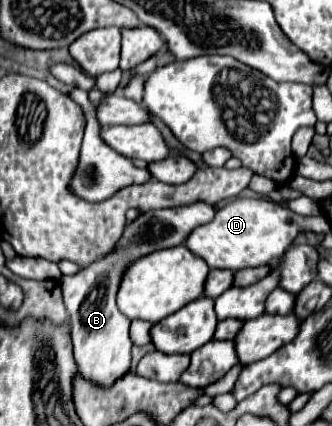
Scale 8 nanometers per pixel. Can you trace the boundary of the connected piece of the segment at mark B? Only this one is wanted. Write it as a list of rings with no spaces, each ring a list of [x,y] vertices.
[[[196,202],[190,206],[178,206],[178,208],[164,208],[140,214],[132,224],[126,226],[122,238],[114,246],[114,250],[92,262],[90,266],[82,268],[74,276],[62,276],[62,298],[70,316],[72,326],[72,346],[74,346],[74,360],[78,364],[78,374],[86,378],[92,384],[98,384],[102,388],[110,388],[116,380],[120,380],[124,374],[130,372],[132,362],[132,340],[128,336],[130,320],[118,312],[116,308],[116,292],[120,286],[120,278],[126,270],[126,266],[150,252],[172,248],[184,244],[186,236],[196,228],[214,218],[216,210],[214,206],[208,206],[204,202]]]

